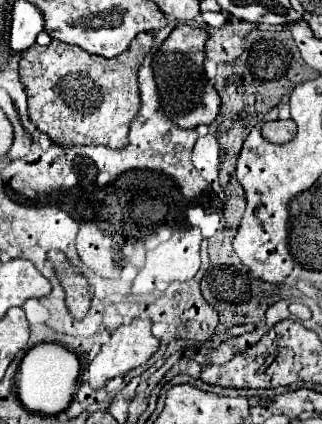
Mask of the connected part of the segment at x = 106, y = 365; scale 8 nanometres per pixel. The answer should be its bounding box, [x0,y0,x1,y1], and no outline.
[88,318,160,388]

